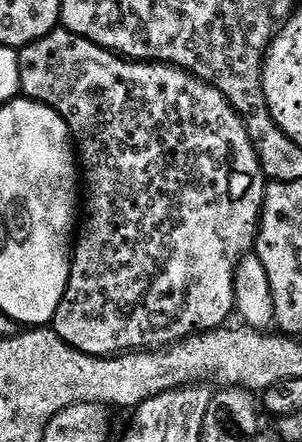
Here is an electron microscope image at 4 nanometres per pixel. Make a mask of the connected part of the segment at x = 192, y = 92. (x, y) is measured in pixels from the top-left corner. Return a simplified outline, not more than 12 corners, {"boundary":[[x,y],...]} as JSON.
{"boundary":[[67,29],[20,89],[78,148],[54,330],[223,328],[266,176],[216,87]]}

